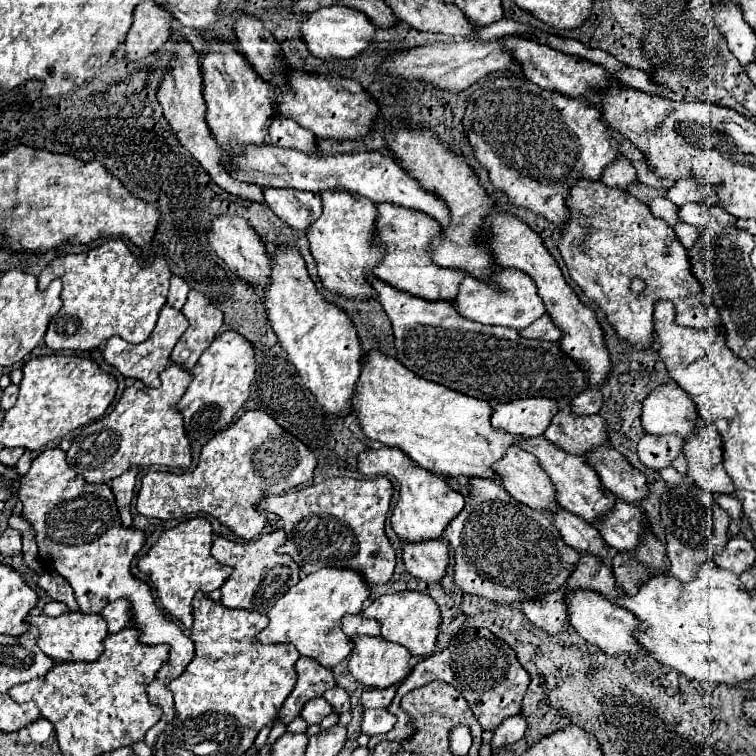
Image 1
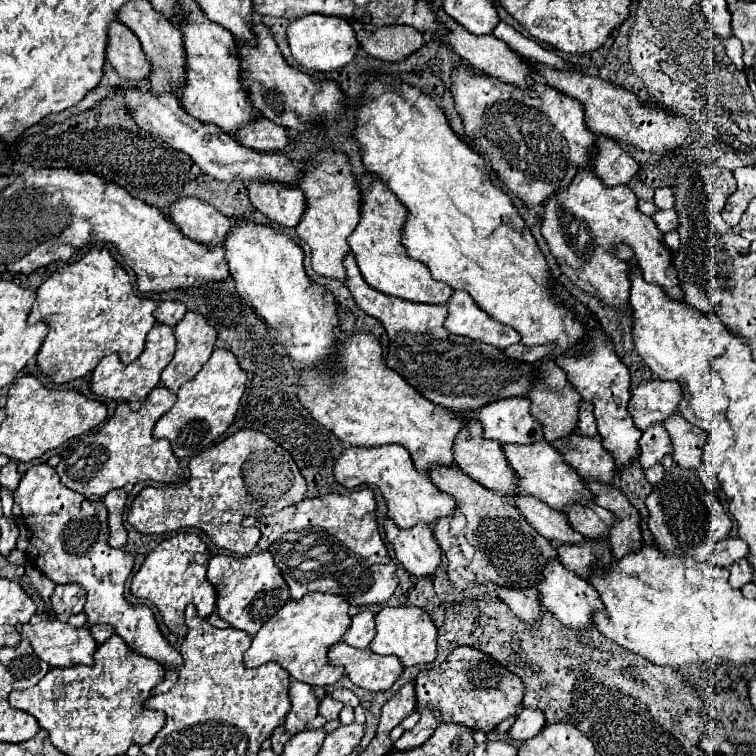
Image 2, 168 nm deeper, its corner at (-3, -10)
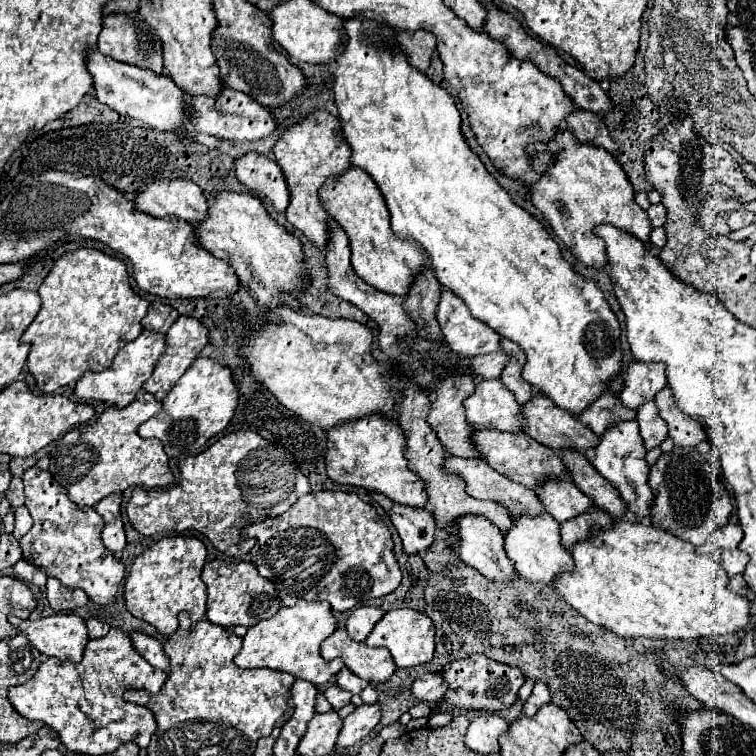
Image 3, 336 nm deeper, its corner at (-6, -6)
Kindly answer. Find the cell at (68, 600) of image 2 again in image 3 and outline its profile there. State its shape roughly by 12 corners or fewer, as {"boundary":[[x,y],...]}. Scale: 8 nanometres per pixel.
{"boundary":[[48,578],[46,598],[54,612],[70,612],[88,602],[82,590]]}

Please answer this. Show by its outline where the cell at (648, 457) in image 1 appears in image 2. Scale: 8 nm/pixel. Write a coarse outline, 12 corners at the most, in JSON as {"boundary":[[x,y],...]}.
{"boundary":[[655,424],[639,440],[639,462],[647,470],[673,454],[669,432]]}

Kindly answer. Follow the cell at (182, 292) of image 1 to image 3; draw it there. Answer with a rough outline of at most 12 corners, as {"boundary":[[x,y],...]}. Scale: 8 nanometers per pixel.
{"boundary":[[152,302],[142,328],[166,334],[178,312]]}

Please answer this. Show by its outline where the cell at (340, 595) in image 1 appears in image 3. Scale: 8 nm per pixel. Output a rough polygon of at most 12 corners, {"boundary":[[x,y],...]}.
{"boundary":[[300,600],[250,626],[238,668],[328,684],[342,660],[320,644],[336,630],[326,602]]}

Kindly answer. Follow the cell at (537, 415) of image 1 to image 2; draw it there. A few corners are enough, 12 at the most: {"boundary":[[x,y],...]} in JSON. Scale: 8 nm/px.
{"boundary":[[529,398],[479,410],[483,434],[501,444],[543,440]]}

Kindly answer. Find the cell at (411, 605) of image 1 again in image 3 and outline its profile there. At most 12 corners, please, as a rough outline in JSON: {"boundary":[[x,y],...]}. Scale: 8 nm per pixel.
{"boundary":[[412,608],[390,610],[366,644],[388,648],[398,668],[434,656],[434,624]]}

